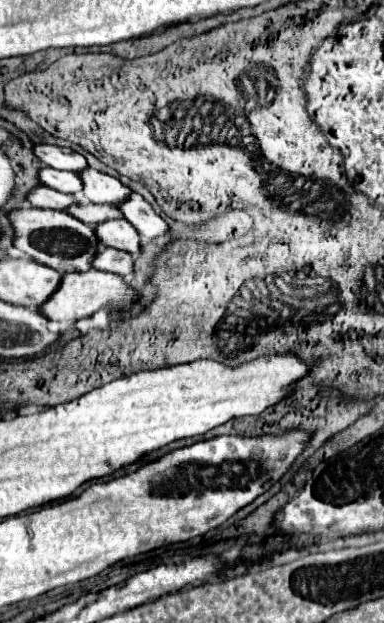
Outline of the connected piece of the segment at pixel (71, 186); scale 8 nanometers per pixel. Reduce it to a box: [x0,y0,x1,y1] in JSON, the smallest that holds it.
[40,167,84,195]

